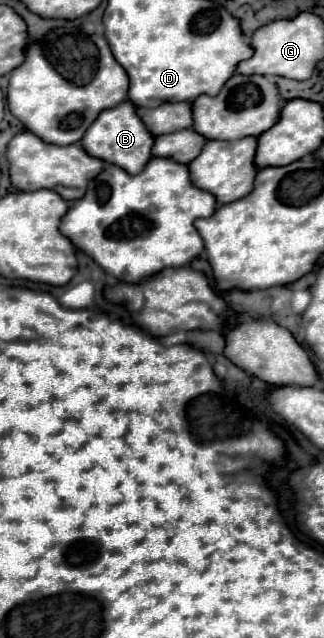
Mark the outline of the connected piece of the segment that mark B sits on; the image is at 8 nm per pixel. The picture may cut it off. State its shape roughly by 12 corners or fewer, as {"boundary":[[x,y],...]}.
{"boundary":[[130,101],[102,111],[80,147],[130,175],[154,137]]}

